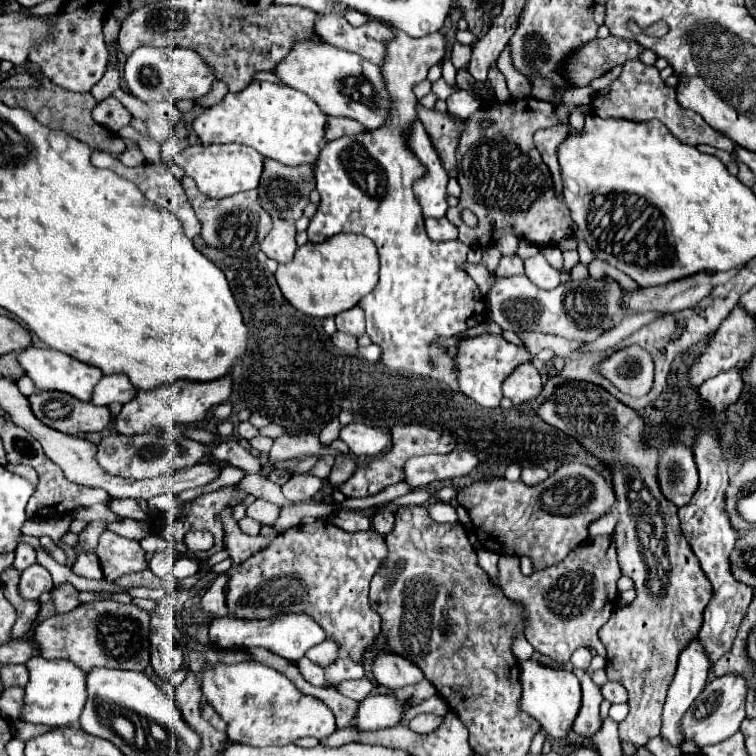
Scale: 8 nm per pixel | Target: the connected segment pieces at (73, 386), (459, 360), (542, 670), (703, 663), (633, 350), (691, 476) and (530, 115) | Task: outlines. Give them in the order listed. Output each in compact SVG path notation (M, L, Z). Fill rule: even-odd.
M28 347L22 353L18 353L20 365L26 369L26 375L36 383L36 389L54 389L54 391L64 391L70 393L82 401L92 399L92 391L96 383L102 379L102 371L92 365L84 365L76 359L72 359L66 353L54 351L54 349L38 349L38 347Z
M478 335L472 339L462 339L458 355L456 355L456 365L458 365L458 383L460 391L474 399L476 403L484 407L498 407L502 401L502 381L508 377L514 367L518 367L524 361L530 361L530 353L524 351L522 347L506 341L502 335Z
M528 659L520 663L520 685L522 685L520 709L532 715L552 739L566 737L580 709L580 683L576 675L572 671L544 667L538 661Z
M694 637L692 643L680 653L678 669L674 675L674 681L668 689L666 705L664 705L664 727L662 735L672 743L680 745L680 733L678 733L678 723L686 709L692 705L692 701L702 693L706 679L710 673L710 659L704 655L704 647L700 647L700 641Z
M626 347L600 363L600 373L620 391L634 397L646 395L654 381L654 363L642 347Z
M670 445L666 449L658 465L658 483L662 487L664 497L676 503L678 507L690 501L690 497L696 493L696 487L700 485L690 449L680 445Z
M524 97L524 99L512 99L508 103L500 103L498 99L488 99L482 103L482 107L472 113L466 119L466 129L460 135L460 143L456 147L456 159L458 159L458 183L462 187L460 193L460 203L458 207L448 209L446 217L448 221L452 221L458 229L460 229L460 241L466 243L468 247L488 247L492 243L496 243L502 235L512 233L518 239L526 239L538 247L546 247L546 245L558 245L558 241L562 239L562 231L564 237L574 235L576 233L576 223L570 217L570 211L566 207L566 203L558 201L554 197L554 185L552 185L552 177L548 167L542 161L542 171L540 171L540 153L534 147L534 139L532 135L542 129L542 127L550 127L556 125L560 121L568 121L570 115L570 107L556 107L552 103L546 101L538 101L534 97ZM482 119L492 119L494 125L490 129L480 129L478 121ZM462 209L470 209L472 213L476 213L478 217L478 227L466 227L460 219L460 211Z

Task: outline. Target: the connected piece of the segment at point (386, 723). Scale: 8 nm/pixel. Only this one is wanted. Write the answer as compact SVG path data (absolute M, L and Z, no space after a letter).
M396 693L368 695L366 699L360 701L352 725L358 731L378 731L396 727L402 723L408 709L410 709L408 697L398 697Z

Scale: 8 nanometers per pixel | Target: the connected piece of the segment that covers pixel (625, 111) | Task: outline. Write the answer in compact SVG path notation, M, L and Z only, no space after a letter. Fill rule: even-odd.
M628 61L624 63L622 75L610 85L610 91L606 95L598 95L600 103L598 107L594 107L598 117L622 117L622 119L632 119L632 121L650 121L650 119L660 119L674 137L678 137L682 143L686 145L700 145L700 143L710 143L716 149L728 151L732 153L734 143L732 139L728 139L726 135L718 133L716 129L712 129L708 123L704 123L704 119L696 113L692 115L684 115L684 107L680 107L680 103L676 101L676 91L666 87L664 81L660 79L660 73L656 67L648 67L640 61Z

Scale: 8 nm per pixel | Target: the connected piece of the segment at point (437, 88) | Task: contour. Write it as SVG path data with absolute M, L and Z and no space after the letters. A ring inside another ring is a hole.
M438 79L436 83L432 83L432 93L434 93L438 99L444 99L444 101L446 101L454 91L456 91L456 89L448 87L444 79Z

